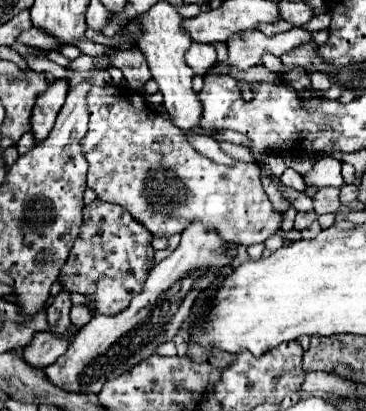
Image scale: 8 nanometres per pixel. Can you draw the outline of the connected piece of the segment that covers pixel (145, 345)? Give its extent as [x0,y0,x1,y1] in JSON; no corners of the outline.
[45,225,235,393]

